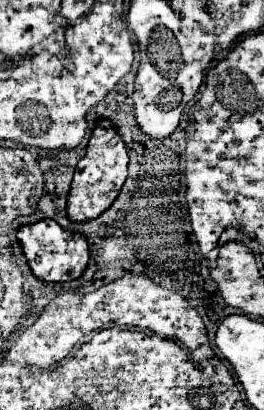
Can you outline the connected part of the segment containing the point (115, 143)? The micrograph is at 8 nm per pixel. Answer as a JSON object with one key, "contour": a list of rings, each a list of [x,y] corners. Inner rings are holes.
{"contour":[[[100,120],[90,136],[86,154],[78,162],[74,172],[72,188],[68,194],[68,218],[72,222],[88,222],[98,218],[100,212],[108,210],[126,180],[126,168],[128,168],[128,154],[120,134],[112,126],[112,122]]]}

